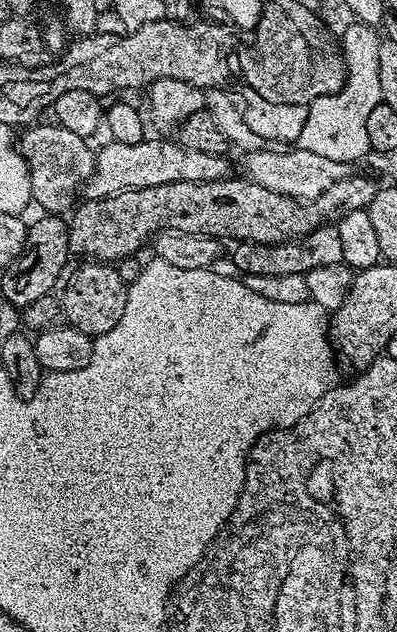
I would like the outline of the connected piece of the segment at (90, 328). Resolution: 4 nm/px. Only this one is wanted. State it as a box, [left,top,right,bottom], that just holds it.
[58,260,128,336]

